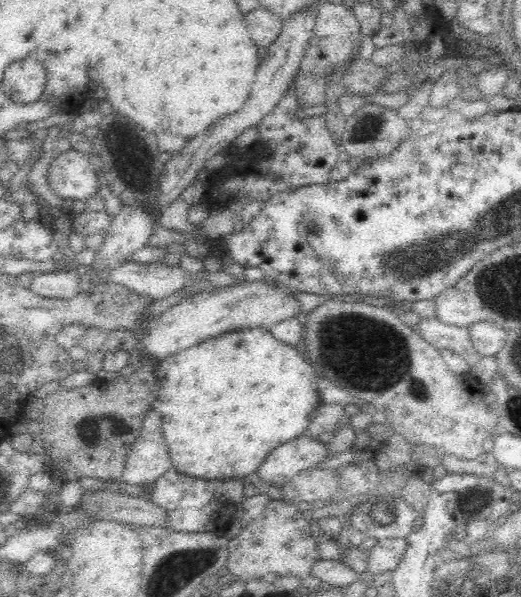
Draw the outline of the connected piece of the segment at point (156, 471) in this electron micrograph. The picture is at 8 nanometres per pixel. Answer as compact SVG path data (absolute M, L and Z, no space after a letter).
M149 412L149 422L139 430L139 436L126 458L126 465L118 481L138 490L142 485L152 483L173 463L167 456L168 446L162 438L159 416Z

